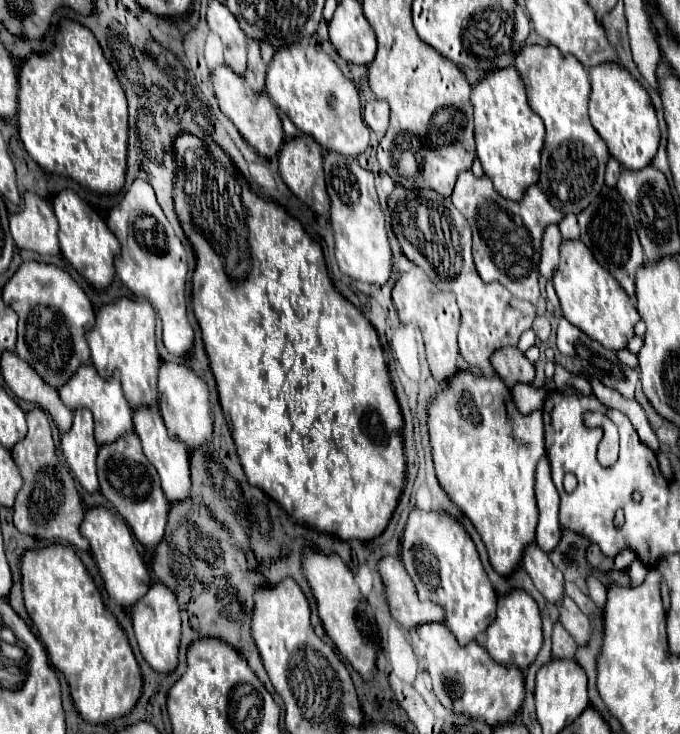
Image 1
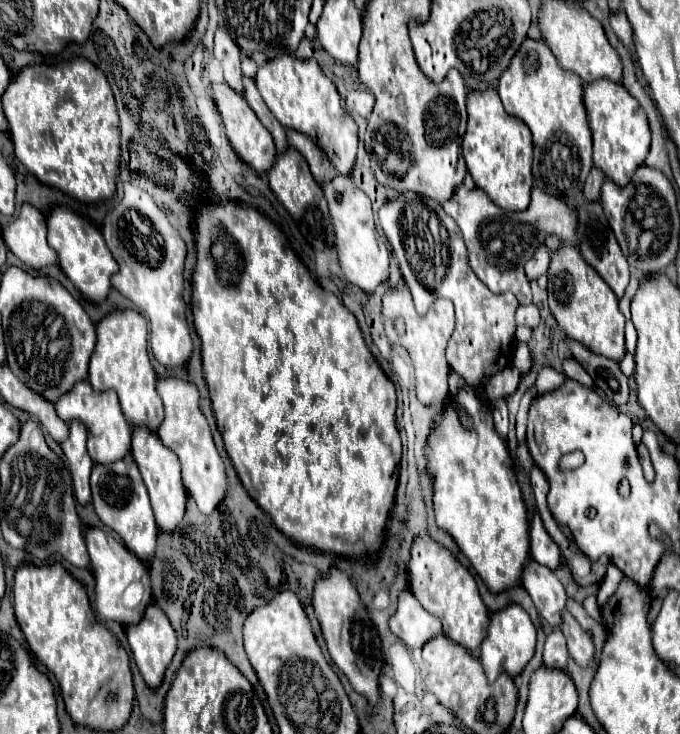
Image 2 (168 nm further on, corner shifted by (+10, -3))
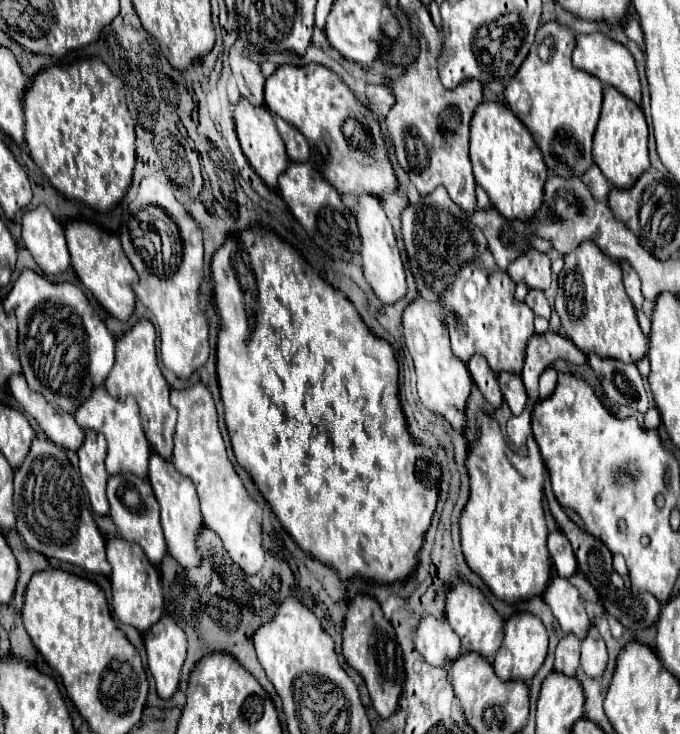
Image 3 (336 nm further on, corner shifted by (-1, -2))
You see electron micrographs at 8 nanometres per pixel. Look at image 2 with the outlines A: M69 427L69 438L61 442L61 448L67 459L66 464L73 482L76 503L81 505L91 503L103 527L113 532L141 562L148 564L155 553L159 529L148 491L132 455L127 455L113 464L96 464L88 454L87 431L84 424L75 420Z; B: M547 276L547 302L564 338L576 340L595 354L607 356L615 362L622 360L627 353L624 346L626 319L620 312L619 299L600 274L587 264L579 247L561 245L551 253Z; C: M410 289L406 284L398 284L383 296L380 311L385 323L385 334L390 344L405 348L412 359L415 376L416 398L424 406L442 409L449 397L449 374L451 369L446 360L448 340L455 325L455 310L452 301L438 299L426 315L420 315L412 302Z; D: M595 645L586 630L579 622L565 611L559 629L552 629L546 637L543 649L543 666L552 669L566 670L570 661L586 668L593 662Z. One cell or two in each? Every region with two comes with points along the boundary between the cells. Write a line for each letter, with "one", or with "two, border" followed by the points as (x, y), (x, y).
A: two, border (94, 463), (89, 477), (91, 502)
B: one
C: one
D: two, border (559, 628), (566, 640), (568, 656), (571, 660)

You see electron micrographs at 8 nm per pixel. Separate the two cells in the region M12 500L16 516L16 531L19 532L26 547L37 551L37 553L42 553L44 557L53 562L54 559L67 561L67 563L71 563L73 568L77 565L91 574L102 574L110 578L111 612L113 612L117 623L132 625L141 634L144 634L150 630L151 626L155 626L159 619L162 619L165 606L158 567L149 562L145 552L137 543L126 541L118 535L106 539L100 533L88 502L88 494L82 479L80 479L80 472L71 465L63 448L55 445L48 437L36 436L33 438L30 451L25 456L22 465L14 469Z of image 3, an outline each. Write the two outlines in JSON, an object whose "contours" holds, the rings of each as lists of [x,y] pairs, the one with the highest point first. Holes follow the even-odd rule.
{"contours":[[[[36,436],[33,438],[31,448],[21,466],[14,469],[14,495],[12,497],[13,500],[13,510],[16,516],[16,531],[19,532],[21,540],[24,541],[26,547],[32,549],[32,551],[37,551],[37,553],[42,553],[44,557],[49,558],[54,562],[54,559],[59,559],[59,561],[67,561],[67,563],[71,563],[71,567],[79,566],[79,568],[85,569],[85,571],[90,572],[91,574],[102,574],[106,576],[110,576],[112,568],[107,562],[106,559],[106,537],[100,533],[99,528],[97,527],[94,521],[94,513],[90,508],[90,504],[88,502],[88,494],[86,493],[85,486],[83,486],[82,479],[80,479],[80,472],[78,469],[75,469],[73,465],[71,465],[71,461],[67,458],[65,451],[60,446],[55,445],[53,441],[49,440],[46,436]]],[[[118,535],[106,540],[106,559],[112,568],[109,576],[110,603],[115,620],[117,623],[132,625],[144,634],[151,626],[155,626],[165,613],[158,567],[149,562],[137,543],[126,541]]]]}

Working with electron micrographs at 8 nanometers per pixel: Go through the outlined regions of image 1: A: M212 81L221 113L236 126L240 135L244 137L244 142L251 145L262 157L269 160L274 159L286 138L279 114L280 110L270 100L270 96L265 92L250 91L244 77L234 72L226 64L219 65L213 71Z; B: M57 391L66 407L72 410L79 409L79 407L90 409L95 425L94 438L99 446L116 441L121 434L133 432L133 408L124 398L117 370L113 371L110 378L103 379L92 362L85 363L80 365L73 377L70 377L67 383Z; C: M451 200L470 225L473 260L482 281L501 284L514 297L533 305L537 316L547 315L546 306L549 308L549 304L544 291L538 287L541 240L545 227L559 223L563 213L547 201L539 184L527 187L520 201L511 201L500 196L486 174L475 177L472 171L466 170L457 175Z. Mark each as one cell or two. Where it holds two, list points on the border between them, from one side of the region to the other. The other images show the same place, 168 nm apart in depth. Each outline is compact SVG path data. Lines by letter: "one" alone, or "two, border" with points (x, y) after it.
A: one
B: one
C: one

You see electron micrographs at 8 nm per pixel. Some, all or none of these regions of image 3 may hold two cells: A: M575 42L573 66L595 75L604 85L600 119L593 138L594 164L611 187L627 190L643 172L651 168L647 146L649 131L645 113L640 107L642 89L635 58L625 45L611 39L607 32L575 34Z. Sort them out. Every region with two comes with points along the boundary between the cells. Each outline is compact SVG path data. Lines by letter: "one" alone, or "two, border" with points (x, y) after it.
A: two, border (604, 86), (614, 86), (639, 105)

